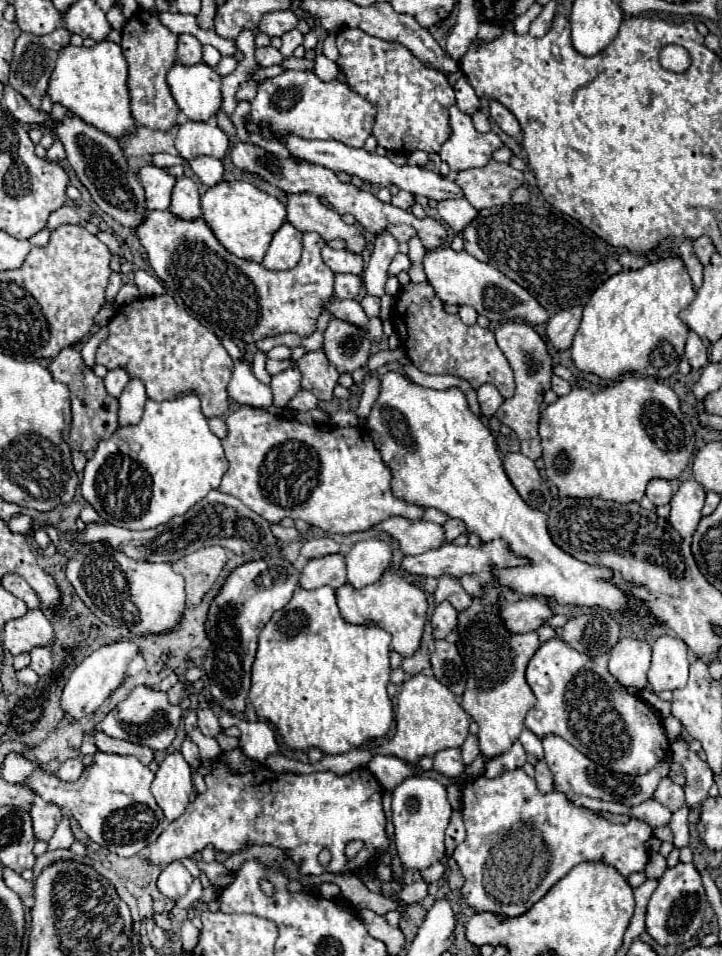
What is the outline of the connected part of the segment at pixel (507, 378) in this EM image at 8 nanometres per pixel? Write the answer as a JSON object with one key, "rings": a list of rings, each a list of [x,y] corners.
{"rings":[[[410,282],[408,290],[396,298],[392,310],[392,324],[414,366],[428,374],[460,376],[468,380],[474,390],[482,384],[494,384],[504,398],[510,398],[514,394],[514,376],[508,360],[496,346],[494,332],[482,326],[466,326],[458,314],[446,314],[442,310],[442,302],[434,294],[426,294],[426,290],[434,288],[428,282]]]}

